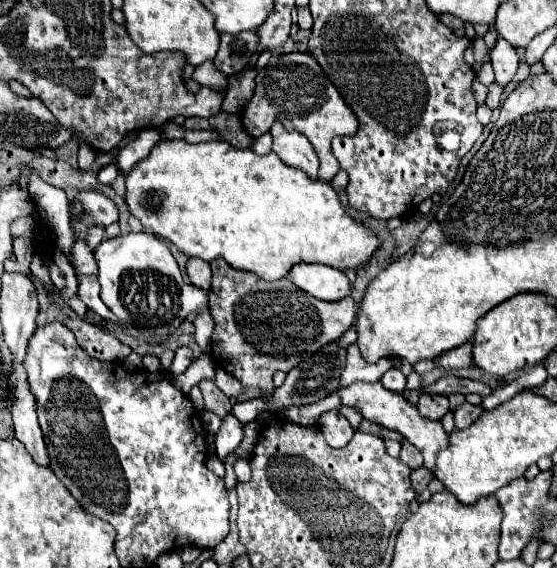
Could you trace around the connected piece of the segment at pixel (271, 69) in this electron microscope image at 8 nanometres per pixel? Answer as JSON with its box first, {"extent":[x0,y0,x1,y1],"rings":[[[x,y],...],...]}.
{"extent":[241,52,357,182],"rings":[[[289,52],[289,54],[273,54],[269,64],[265,68],[259,70],[257,74],[257,86],[255,86],[255,94],[253,98],[245,104],[245,108],[241,110],[241,122],[243,122],[243,128],[247,130],[247,134],[251,138],[259,138],[261,134],[269,132],[271,124],[275,122],[277,114],[279,112],[295,112],[295,128],[297,132],[301,132],[315,148],[317,152],[317,158],[321,162],[319,166],[319,180],[327,180],[331,182],[335,178],[335,174],[339,172],[339,164],[337,160],[333,158],[333,152],[331,152],[331,140],[335,136],[349,136],[349,134],[355,134],[357,132],[357,118],[355,114],[351,112],[351,108],[343,102],[343,98],[339,96],[337,88],[329,82],[329,78],[323,74],[321,66],[317,64],[317,60],[313,56],[309,56],[307,52]]]}

